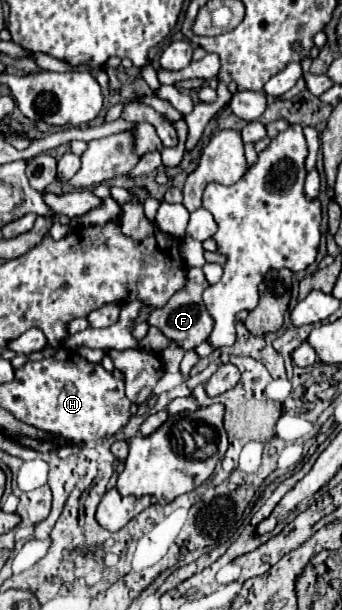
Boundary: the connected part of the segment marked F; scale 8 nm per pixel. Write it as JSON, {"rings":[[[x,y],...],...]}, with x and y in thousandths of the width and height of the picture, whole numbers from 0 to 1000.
{"rings":[[[544,387],[526,400],[526,413],[538,413],[538,426],[550,426],[550,466],[515,479],[491,498],[480,505],[462,505],[439,515],[439,531],[456,534],[491,557],[503,557],[509,564],[520,564],[526,570],[538,574],[561,574],[573,570],[579,564],[591,564],[596,557],[608,557],[614,544],[620,544],[620,531],[626,525],[608,518],[602,505],[596,505],[596,495],[591,495],[591,479],[614,469],[596,446],[591,446],[591,436],[602,433],[596,426],[596,407],[579,393],[561,393],[556,387]]]}

